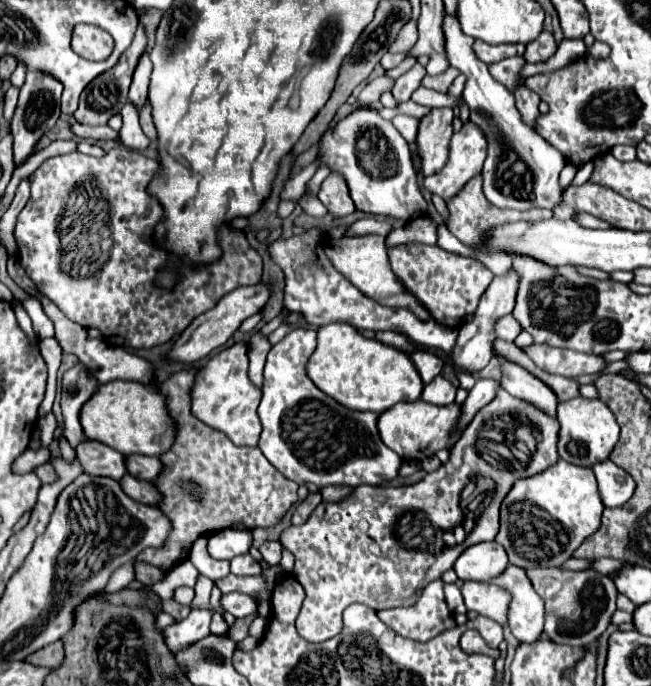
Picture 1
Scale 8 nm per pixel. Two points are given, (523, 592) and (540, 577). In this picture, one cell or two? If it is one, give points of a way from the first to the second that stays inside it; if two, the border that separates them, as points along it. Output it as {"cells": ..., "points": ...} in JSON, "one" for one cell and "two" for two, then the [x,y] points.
{"cells":"two","points":[[526,570],[526,574],[530,579],[531,585],[534,586],[534,590],[542,597],[543,603],[545,604],[545,626],[543,631],[544,636]]}

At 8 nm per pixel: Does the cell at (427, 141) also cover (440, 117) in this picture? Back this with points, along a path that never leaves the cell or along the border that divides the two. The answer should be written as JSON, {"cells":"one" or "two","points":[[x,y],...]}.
{"cells":"one","points":[[434,128]]}

